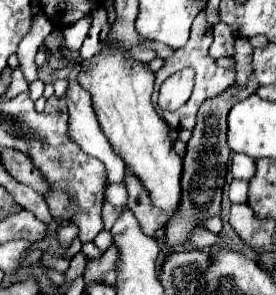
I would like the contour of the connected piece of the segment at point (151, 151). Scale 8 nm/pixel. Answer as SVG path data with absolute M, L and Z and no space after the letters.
M105 49L93 59L93 63L95 65L89 71L79 73L79 83L91 93L103 133L115 153L143 181L151 201L173 215L179 205L179 179L183 165L181 157L173 151L173 141L167 135L167 123L155 113L151 103L155 75L145 63L127 59L127 49Z

